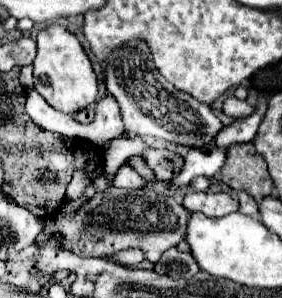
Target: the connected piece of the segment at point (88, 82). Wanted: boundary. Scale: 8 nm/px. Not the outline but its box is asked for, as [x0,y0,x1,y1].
[33,24,97,114]

